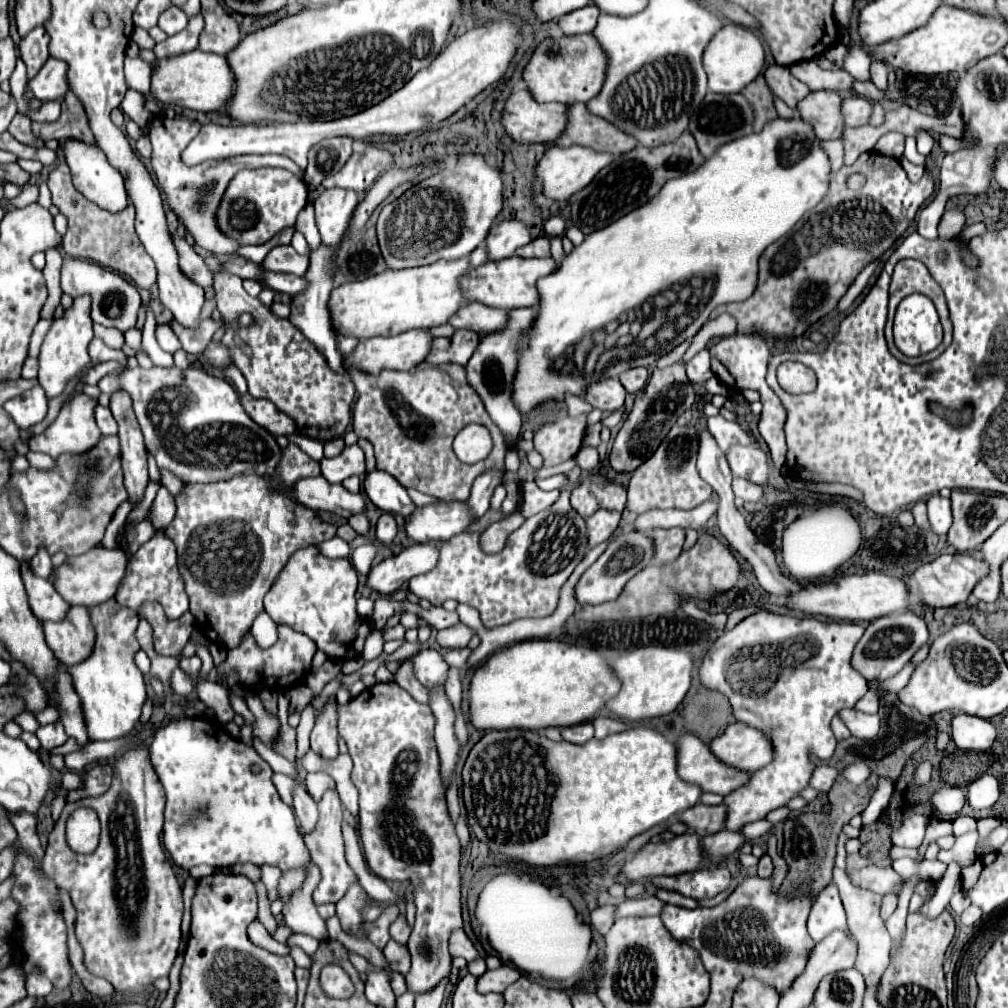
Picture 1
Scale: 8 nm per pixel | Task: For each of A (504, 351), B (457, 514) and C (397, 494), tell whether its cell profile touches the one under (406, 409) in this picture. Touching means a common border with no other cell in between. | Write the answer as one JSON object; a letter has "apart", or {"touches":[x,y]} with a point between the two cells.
{"A":{"touches":[483,404]},"B":{"touches":[450,501]},"C":{"touches":[392,476]}}

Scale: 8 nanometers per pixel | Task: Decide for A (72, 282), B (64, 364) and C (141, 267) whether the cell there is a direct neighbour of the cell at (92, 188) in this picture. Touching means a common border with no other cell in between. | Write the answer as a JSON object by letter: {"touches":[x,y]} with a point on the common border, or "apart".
{"A":"apart","B":"apart","C":{"touches":[85,196]}}

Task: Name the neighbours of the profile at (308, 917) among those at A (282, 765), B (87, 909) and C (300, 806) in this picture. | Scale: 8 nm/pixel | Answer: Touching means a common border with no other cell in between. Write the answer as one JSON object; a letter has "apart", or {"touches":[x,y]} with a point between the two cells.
{"A":{"touches":[262,758]},"B":{"touches":[164,793]},"C":{"touches":[297,821]}}

